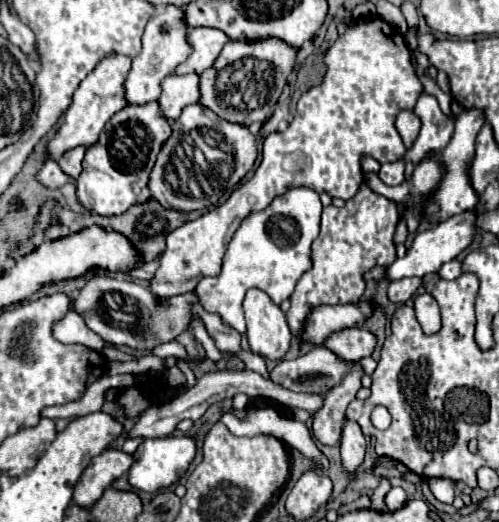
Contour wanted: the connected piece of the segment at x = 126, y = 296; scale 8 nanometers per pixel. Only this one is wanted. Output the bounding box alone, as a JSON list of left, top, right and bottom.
[74,276,246,358]

